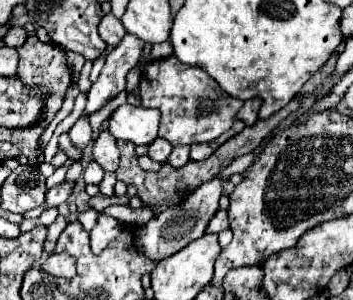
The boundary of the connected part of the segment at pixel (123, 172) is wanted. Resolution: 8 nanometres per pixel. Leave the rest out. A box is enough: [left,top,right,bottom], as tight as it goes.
[115,100,297,216]

